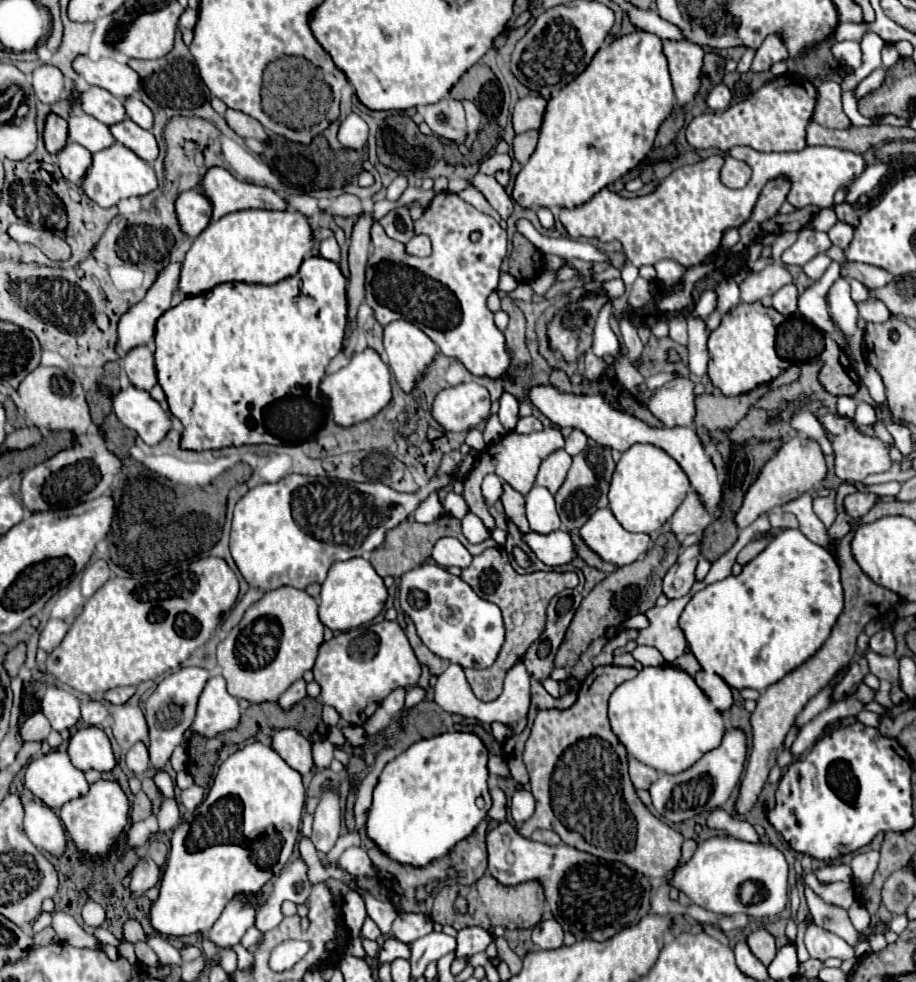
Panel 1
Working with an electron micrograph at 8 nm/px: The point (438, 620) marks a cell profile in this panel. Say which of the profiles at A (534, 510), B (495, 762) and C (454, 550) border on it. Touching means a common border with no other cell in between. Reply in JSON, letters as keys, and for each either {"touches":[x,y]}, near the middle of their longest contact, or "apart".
{"A":"apart","B":"apart","C":{"touches":[439,565]}}

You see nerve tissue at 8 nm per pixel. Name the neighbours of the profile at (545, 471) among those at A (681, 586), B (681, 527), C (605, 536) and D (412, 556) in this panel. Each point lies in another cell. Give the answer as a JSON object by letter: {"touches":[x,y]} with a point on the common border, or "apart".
{"A":"apart","B":"apart","C":"apart","D":"apart"}

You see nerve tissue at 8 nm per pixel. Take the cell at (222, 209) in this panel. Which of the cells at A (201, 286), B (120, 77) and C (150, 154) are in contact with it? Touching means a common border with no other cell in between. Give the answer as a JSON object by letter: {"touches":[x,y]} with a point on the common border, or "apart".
{"A":{"touches":[250,208]},"B":"apart","C":"apart"}

